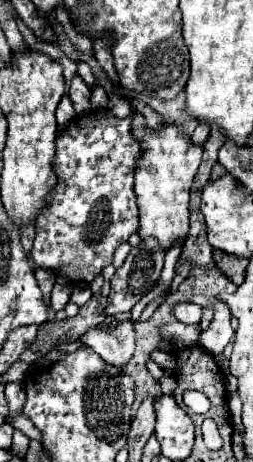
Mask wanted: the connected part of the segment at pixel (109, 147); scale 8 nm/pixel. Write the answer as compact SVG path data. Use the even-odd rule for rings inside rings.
M93 111L85 117L79 117L79 119L71 121L63 131L59 131L59 135L55 139L55 147L57 147L57 151L55 151L55 159L53 159L53 171L57 175L57 185L55 185L53 193L49 193L49 197L47 197L47 207L37 217L37 235L35 235L31 257L33 257L35 267L45 267L45 269L53 271L55 275L69 277L73 283L91 283L95 279L95 275L101 273L111 263L115 249L121 243L125 243L131 233L135 233L139 229L139 209L137 209L137 197L135 197L135 191L133 191L133 173L135 173L137 157L141 157L141 149L139 149L139 143L131 135L131 117L117 119L109 111Z

